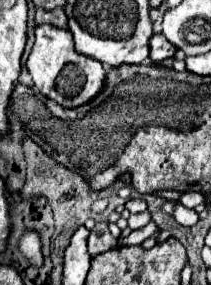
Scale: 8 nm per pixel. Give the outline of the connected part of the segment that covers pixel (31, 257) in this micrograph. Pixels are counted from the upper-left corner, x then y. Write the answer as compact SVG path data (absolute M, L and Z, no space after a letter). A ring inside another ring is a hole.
M24 230L24 234L20 236L18 242L20 252L24 254L24 258L34 266L34 268L42 268L44 266L44 256L42 256L42 242L36 230Z

